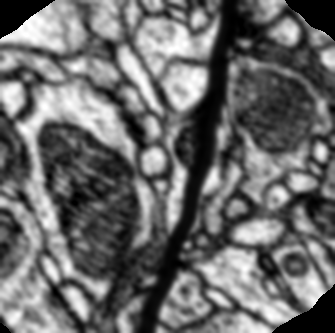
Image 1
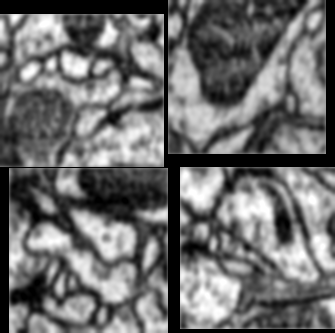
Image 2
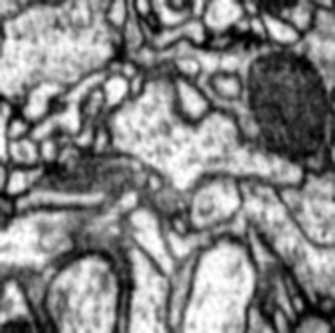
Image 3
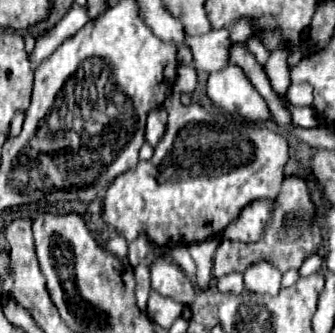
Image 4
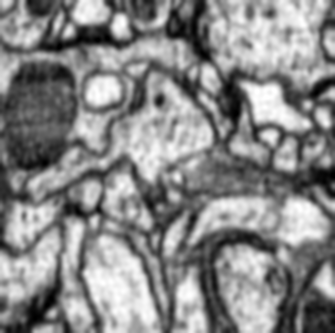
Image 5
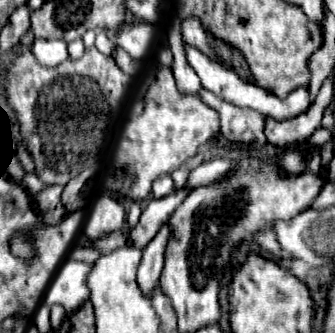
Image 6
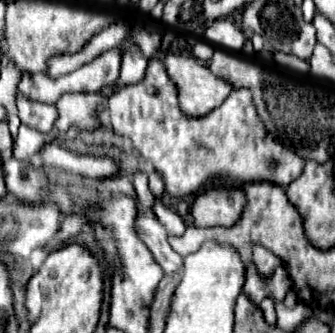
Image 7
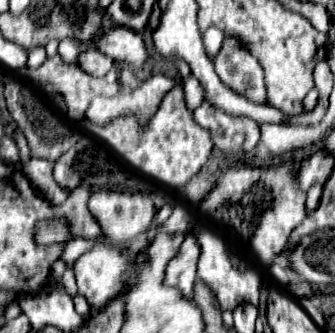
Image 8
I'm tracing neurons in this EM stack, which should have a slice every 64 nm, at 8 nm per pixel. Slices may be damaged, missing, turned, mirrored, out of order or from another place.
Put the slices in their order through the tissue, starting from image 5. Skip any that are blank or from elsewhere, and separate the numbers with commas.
5, 3, 7, 6, 8, 1, 2, 4

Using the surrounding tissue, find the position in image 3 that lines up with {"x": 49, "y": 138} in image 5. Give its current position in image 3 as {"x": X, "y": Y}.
{"x": 282, "y": 128}

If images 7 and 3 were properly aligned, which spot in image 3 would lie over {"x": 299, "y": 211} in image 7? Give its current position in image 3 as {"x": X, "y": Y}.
{"x": 298, "y": 217}

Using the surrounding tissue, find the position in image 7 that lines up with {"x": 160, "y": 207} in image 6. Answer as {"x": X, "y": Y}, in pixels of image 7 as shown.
{"x": 157, "y": 209}

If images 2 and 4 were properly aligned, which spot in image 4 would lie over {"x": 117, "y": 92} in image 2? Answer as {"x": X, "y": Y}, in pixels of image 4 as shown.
{"x": 216, "y": 254}

